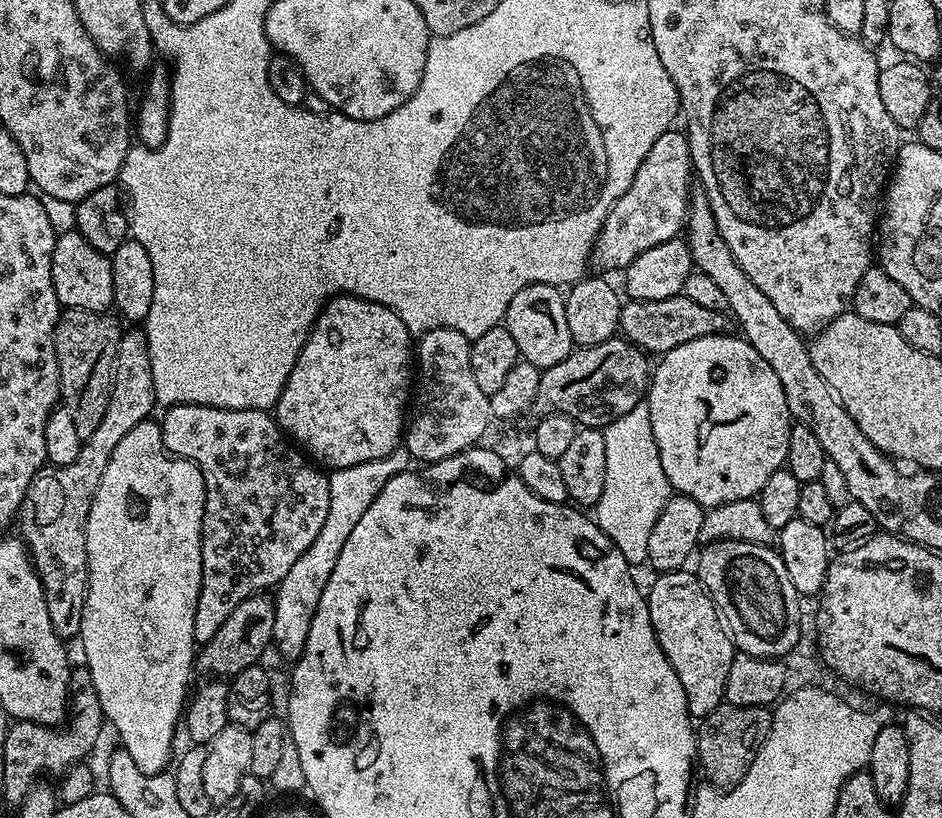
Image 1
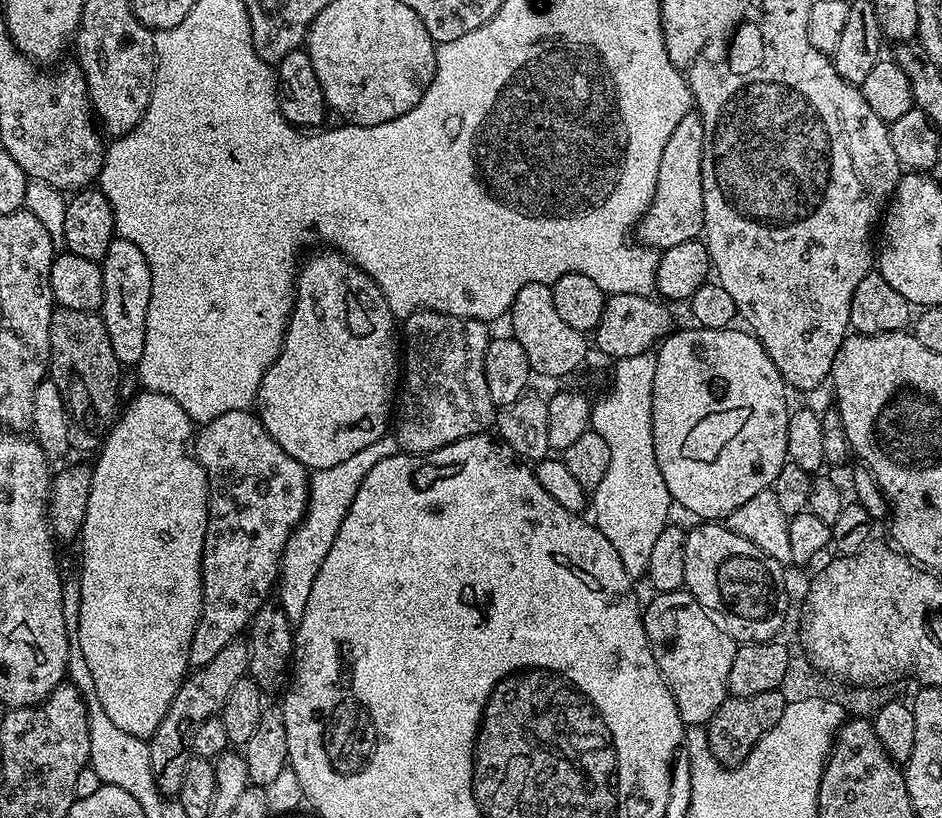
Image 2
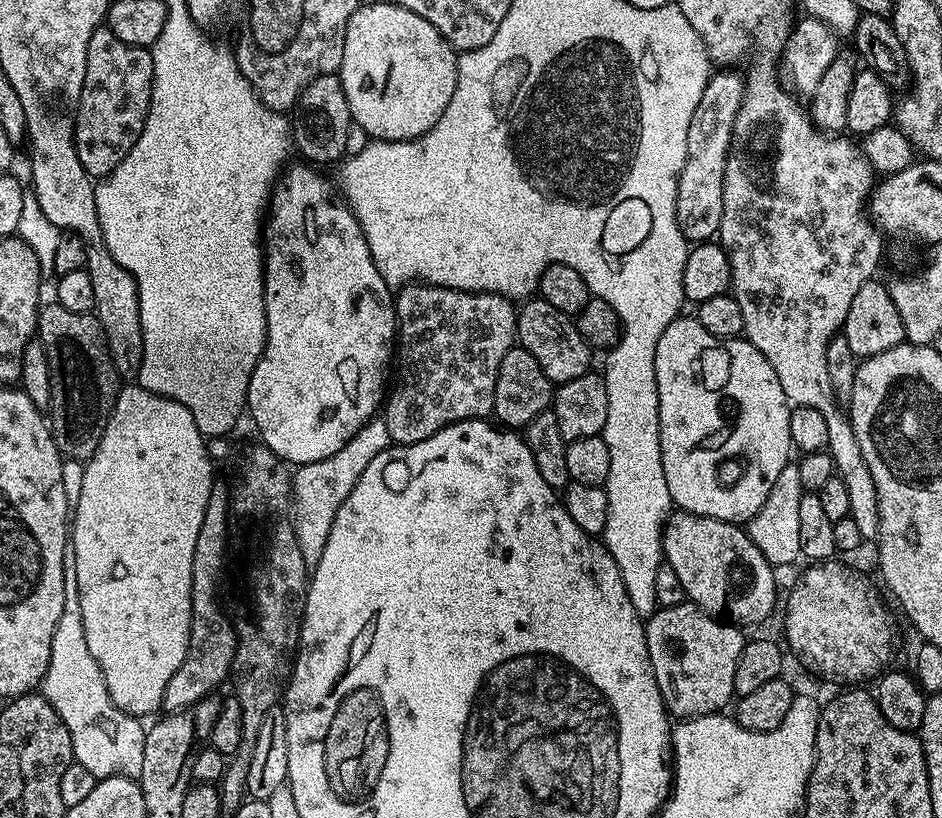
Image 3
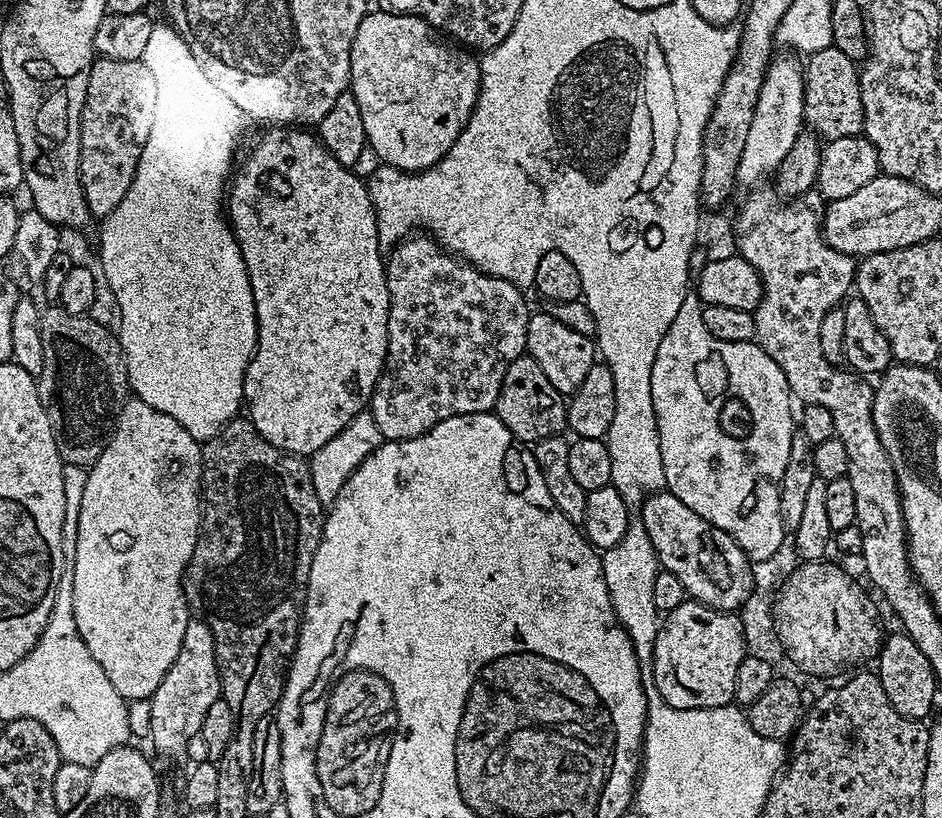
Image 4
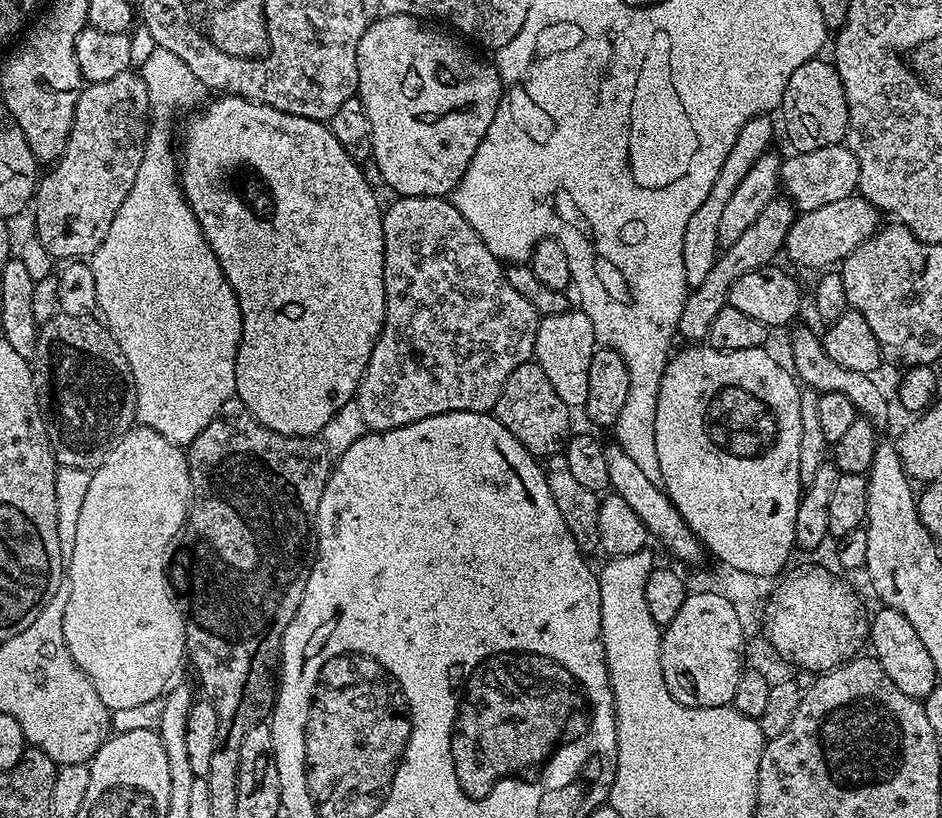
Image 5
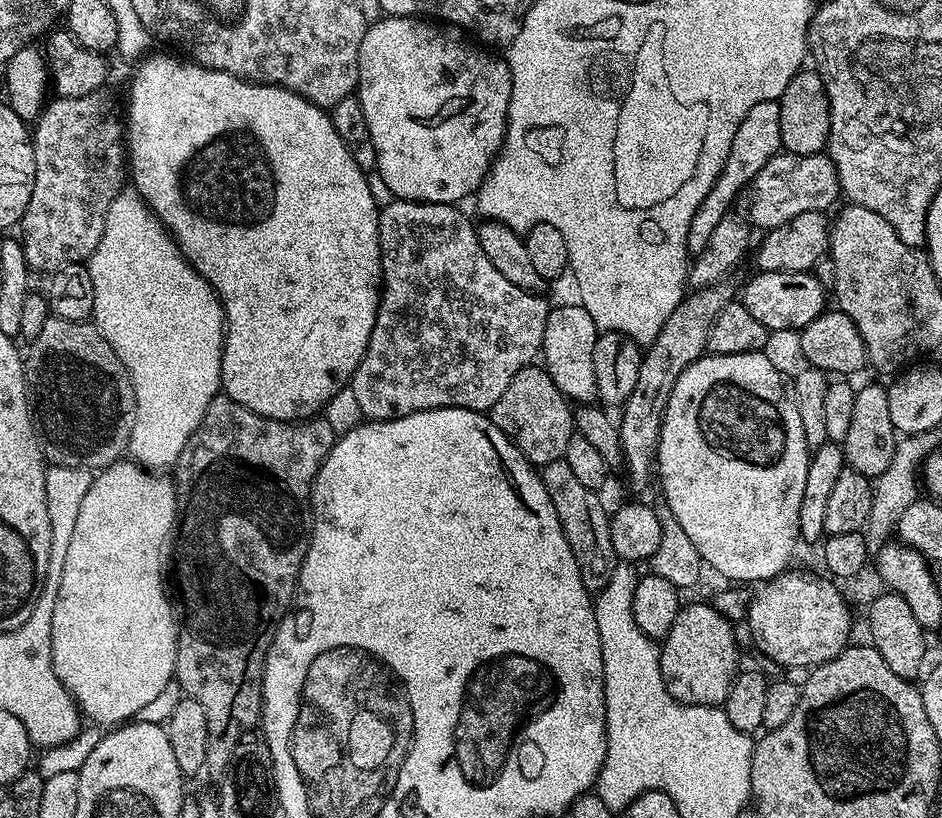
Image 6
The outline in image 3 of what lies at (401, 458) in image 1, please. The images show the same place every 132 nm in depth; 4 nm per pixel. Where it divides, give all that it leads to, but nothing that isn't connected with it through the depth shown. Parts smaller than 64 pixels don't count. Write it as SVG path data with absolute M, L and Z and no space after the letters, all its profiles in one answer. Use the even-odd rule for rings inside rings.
M373 418L364 424L362 430L338 450L338 454L330 454L330 458L322 458L318 462L301 464L292 476L292 494L290 497L290 515L292 530L296 535L298 550L308 566L315 566L318 558L322 558L322 550L326 550L326 538L330 538L330 526L334 526L334 514L338 514L338 506L346 502L350 490L354 490L354 482L362 478L362 470L382 454L382 450L390 447L389 428L382 418Z

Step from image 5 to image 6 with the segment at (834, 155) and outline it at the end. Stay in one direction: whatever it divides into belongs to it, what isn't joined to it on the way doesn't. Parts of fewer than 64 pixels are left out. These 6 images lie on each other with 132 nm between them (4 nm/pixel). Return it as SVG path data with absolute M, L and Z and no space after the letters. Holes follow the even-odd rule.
M781 150L753 178L747 196L746 216L751 227L767 230L790 222L790 218L798 218L798 214L824 212L836 199L841 199L842 193L836 167L829 156L819 152L803 156Z

